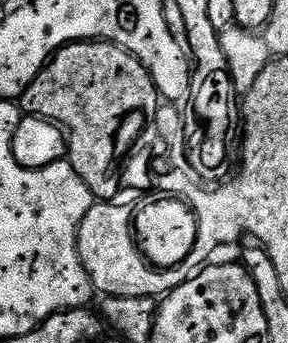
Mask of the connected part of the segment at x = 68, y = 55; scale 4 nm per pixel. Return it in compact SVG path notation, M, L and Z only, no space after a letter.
M82 41L61 48L38 73L36 86L61 90L62 119L59 123L67 132L67 162L83 177L83 185L87 185L94 200L116 200L116 195L123 191L121 176L117 174L119 165L115 163L117 134L128 115L157 110L159 96L151 73L118 43Z

